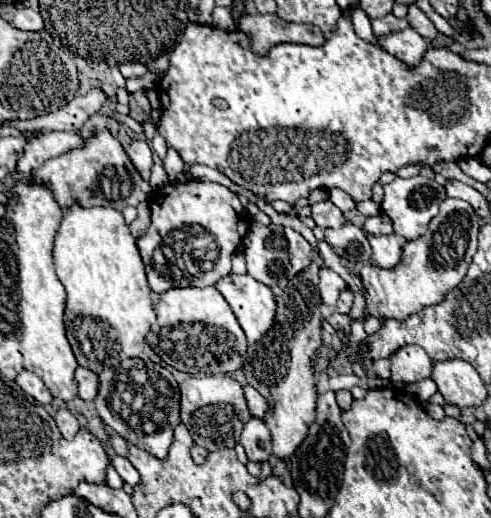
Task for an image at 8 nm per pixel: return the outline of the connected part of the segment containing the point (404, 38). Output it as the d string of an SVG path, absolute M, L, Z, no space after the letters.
M404 28L404 30L398 30L398 32L378 36L376 42L386 52L390 52L392 56L396 56L398 60L402 60L410 66L416 66L422 60L426 48L428 48L428 42L418 32L414 32L412 28Z

